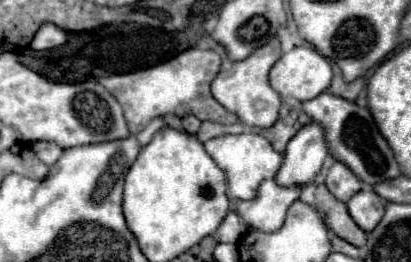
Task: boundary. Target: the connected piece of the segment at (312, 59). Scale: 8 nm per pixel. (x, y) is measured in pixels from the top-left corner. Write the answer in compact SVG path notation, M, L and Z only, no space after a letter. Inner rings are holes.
M294 48L272 66L270 86L280 96L292 96L300 102L326 92L332 80L330 62L314 48Z

